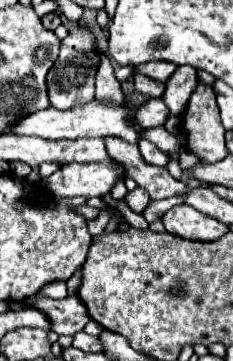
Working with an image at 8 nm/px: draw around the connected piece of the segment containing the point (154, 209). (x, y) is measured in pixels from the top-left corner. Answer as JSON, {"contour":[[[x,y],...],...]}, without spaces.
{"contour":[[[174,195],[174,197],[168,197],[168,199],[162,199],[162,201],[150,201],[150,205],[146,207],[146,211],[142,213],[144,219],[148,223],[156,221],[162,217],[162,213],[166,213],[168,209],[176,207],[176,205],[182,205],[184,203],[184,195]]]}

